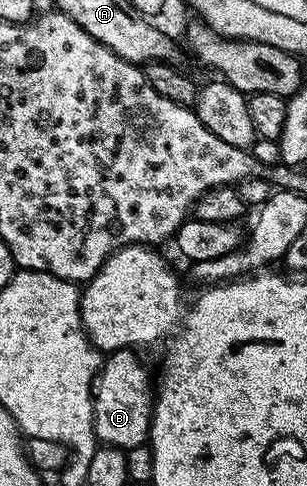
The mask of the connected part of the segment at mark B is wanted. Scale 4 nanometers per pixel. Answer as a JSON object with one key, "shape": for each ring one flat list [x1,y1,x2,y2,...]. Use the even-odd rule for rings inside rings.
{"shape":[[114,349,102,360,101,371,97,375,93,390,93,430,101,445,113,445,117,449,138,449,146,444,153,426,153,403,155,381,149,378,149,369,137,358,138,350]]}

